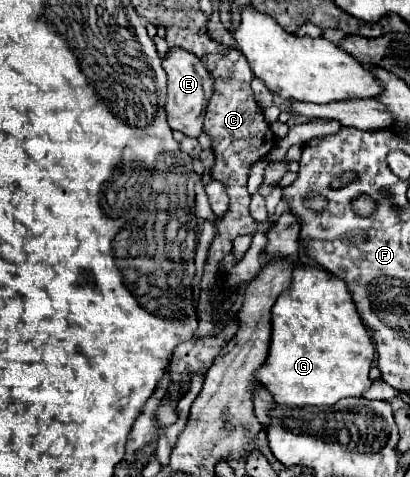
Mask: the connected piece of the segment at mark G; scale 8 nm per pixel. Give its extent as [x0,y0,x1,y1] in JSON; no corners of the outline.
[256,266,376,406]

